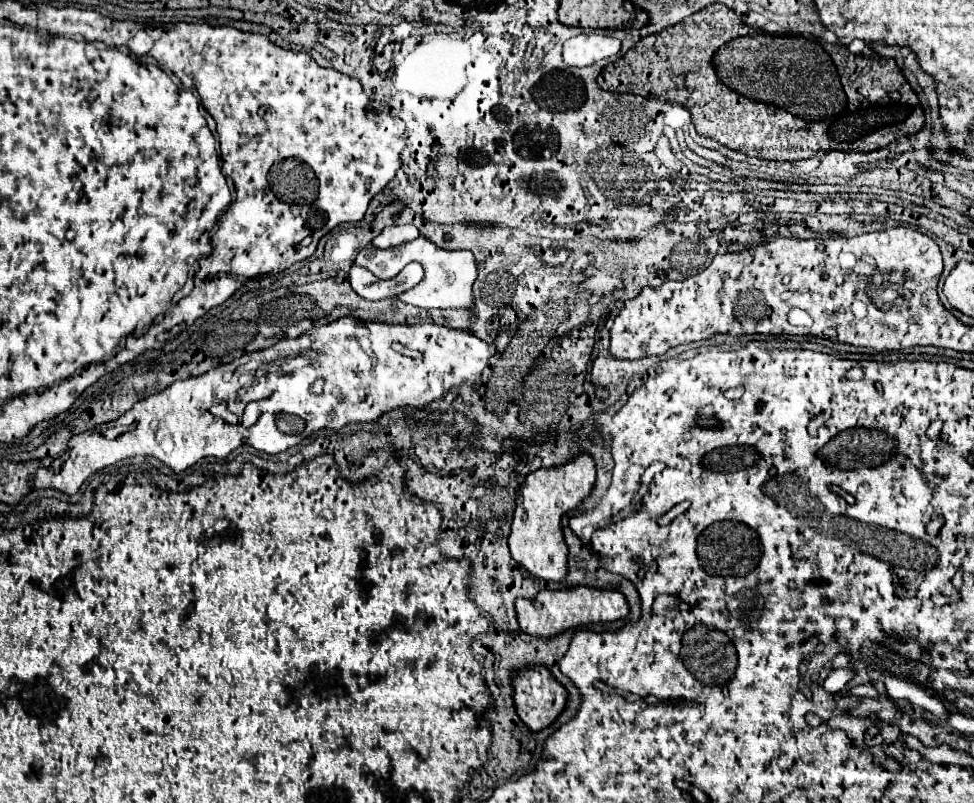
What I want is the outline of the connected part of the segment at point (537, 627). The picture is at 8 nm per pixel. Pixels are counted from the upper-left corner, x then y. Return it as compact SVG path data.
M575 587L565 591L541 591L537 599L517 599L517 621L519 627L537 637L553 637L567 629L581 627L581 625L597 625L597 623L613 623L629 615L629 605L625 595L607 589L595 587Z

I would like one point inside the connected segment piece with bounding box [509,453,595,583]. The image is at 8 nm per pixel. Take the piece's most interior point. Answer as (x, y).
(536, 541)

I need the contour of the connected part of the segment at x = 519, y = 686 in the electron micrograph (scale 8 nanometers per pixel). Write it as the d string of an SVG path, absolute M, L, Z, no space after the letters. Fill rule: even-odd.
M529 667L513 677L515 709L529 731L549 727L567 705L567 689L547 667Z

